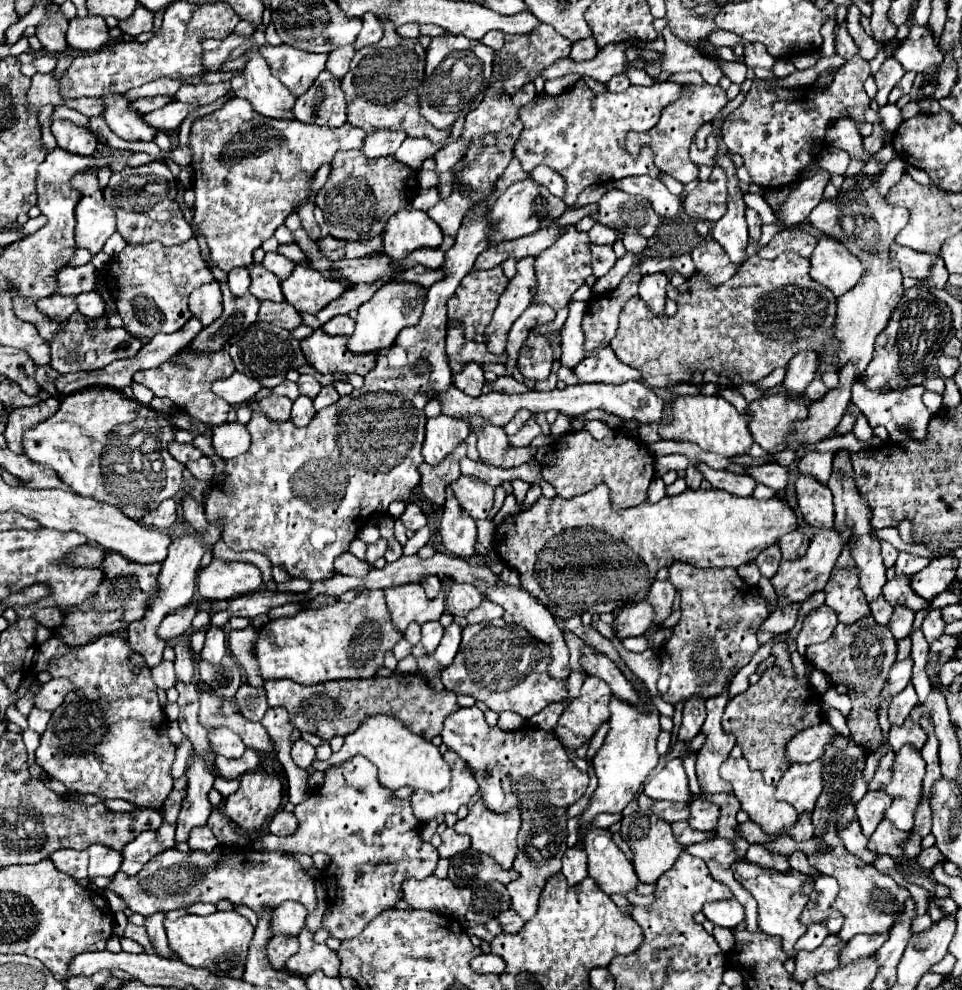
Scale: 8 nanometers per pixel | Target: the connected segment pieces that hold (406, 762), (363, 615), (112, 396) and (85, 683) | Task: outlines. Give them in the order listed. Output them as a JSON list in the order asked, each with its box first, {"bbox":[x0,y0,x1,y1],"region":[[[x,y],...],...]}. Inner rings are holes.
[{"bbox":[329,716,451,794],"region":[[[367,716],[355,732],[345,736],[343,748],[339,752],[333,752],[329,762],[335,766],[353,758],[355,754],[369,758],[379,768],[379,782],[389,790],[411,786],[415,790],[427,790],[431,794],[437,794],[451,782],[451,766],[443,760],[439,748],[423,736],[415,736],[405,724],[399,724],[395,716]]]},{"bbox":[255,590,401,686],"region":[[[365,590],[353,602],[337,602],[321,610],[301,610],[293,618],[279,618],[259,632],[255,656],[263,680],[289,678],[303,686],[327,680],[373,678],[383,666],[383,656],[399,640],[401,632],[391,624],[391,616],[381,590]]]},{"bbox":[25,386,183,520],"region":[[[93,386],[81,392],[73,392],[61,400],[61,408],[49,420],[37,424],[25,432],[25,454],[37,464],[47,464],[57,470],[61,480],[69,484],[81,496],[125,500],[121,510],[135,520],[141,520],[147,512],[155,510],[163,500],[173,498],[183,484],[183,464],[179,464],[167,450],[169,442],[175,440],[173,424],[157,410],[139,404],[133,398],[113,390]]]},{"bbox":[35,634,175,810],"region":[[[109,634],[53,658],[47,670],[53,678],[69,678],[75,690],[53,712],[47,730],[41,734],[35,762],[69,790],[119,798],[141,808],[159,810],[173,790],[171,764],[175,760],[175,748],[167,736],[167,718],[157,700],[157,686],[151,678],[151,670],[141,664],[141,656],[137,656],[119,634]],[[137,666],[141,666],[141,672],[135,672]]]}]

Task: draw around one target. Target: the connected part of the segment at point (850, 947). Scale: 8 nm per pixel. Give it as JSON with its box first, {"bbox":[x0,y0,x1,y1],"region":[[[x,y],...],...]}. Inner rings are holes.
{"bbox":[841,932,889,966],"region":[[[885,932],[885,936],[865,936],[865,934],[861,934],[861,936],[855,936],[853,940],[849,940],[847,942],[847,946],[841,950],[841,966],[845,966],[845,964],[849,964],[849,962],[855,962],[855,960],[859,960],[859,958],[867,958],[867,956],[871,956],[873,952],[877,952],[881,946],[883,946],[883,942],[889,938],[889,932]]]}

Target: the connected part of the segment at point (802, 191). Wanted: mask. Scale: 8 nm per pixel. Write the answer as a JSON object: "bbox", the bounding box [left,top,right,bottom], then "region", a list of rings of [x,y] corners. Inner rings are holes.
{"bbox":[745,172,829,260],"region":[[[829,172],[813,174],[805,180],[799,180],[793,186],[793,192],[789,192],[787,200],[777,208],[777,212],[775,212],[777,220],[773,224],[763,224],[763,232],[761,232],[759,242],[749,240],[747,250],[745,250],[745,260],[747,260],[747,256],[755,256],[763,246],[767,246],[771,242],[771,238],[775,234],[779,234],[783,228],[803,224],[807,220],[809,212],[821,202],[827,180],[829,180]]]}

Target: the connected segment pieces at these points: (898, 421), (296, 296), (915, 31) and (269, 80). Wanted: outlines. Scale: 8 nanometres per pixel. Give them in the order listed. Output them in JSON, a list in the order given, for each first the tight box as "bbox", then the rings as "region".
[{"bbox":[851,382,933,442],"region":[[[855,382],[851,388],[851,402],[861,410],[861,414],[873,428],[885,426],[889,430],[891,440],[895,442],[903,442],[907,438],[925,440],[927,424],[933,414],[921,400],[923,390],[925,390],[923,386],[913,386],[913,388],[901,388],[901,392],[869,392],[869,388],[865,388],[861,382]]]},{"bbox":[281,264,345,314],"region":[[[297,264],[289,274],[289,278],[281,282],[281,288],[285,300],[291,306],[295,306],[297,312],[307,314],[319,312],[345,292],[345,286],[341,282],[327,280],[321,272],[305,268],[301,264]]]},{"bbox":[893,16,943,72],"region":[[[909,16],[907,24],[911,26],[909,36],[899,44],[893,58],[897,58],[905,70],[913,72],[923,72],[929,66],[941,64],[943,54],[937,48],[933,36],[929,36],[929,26],[919,26],[913,16]]]},{"bbox":[231,48,295,118],"region":[[[251,48],[245,52],[249,58],[247,66],[243,68],[241,76],[235,76],[231,80],[233,94],[237,98],[249,100],[255,112],[267,118],[295,118],[293,116],[293,104],[295,96],[271,74],[267,62],[259,56],[257,48]]]}]

